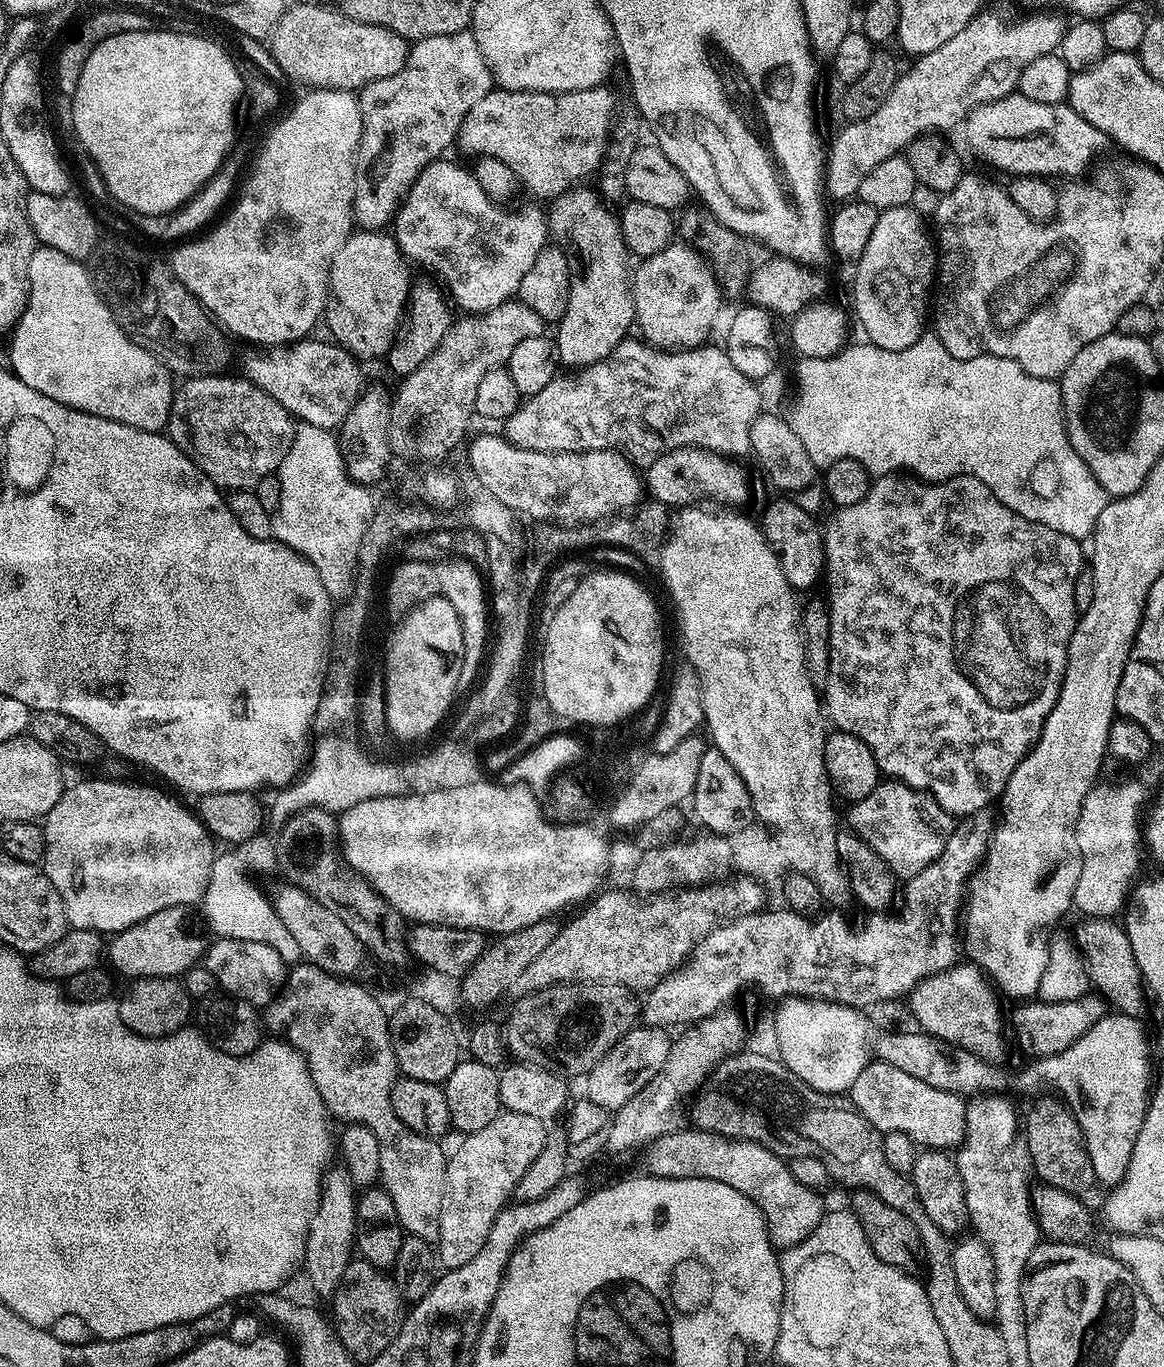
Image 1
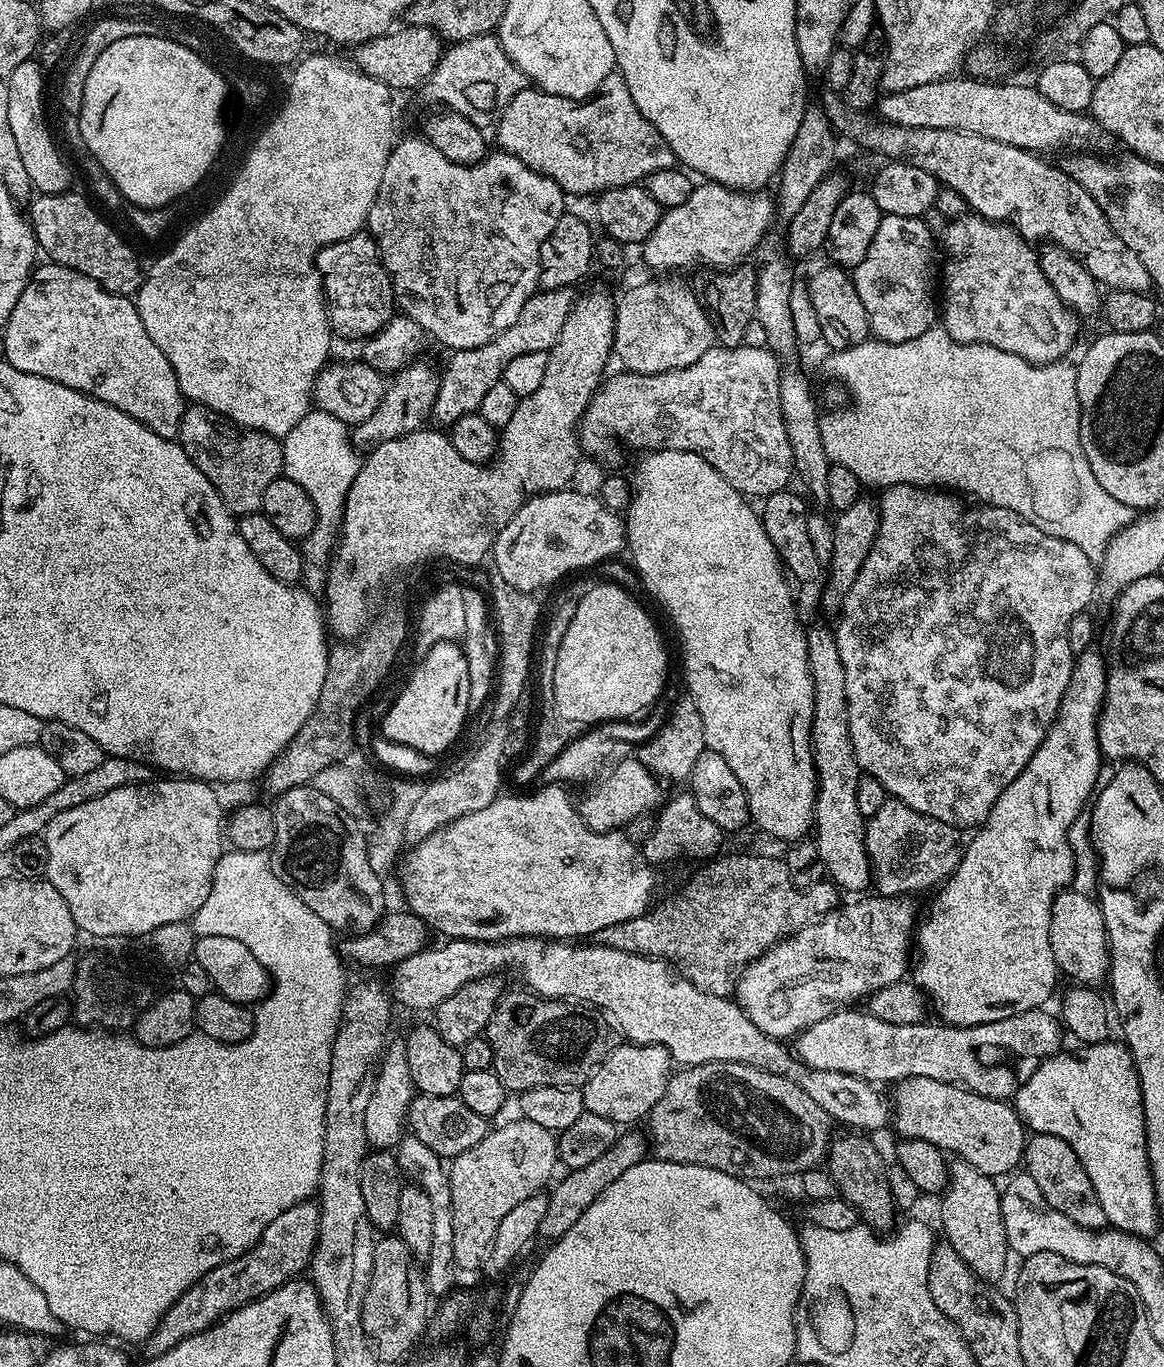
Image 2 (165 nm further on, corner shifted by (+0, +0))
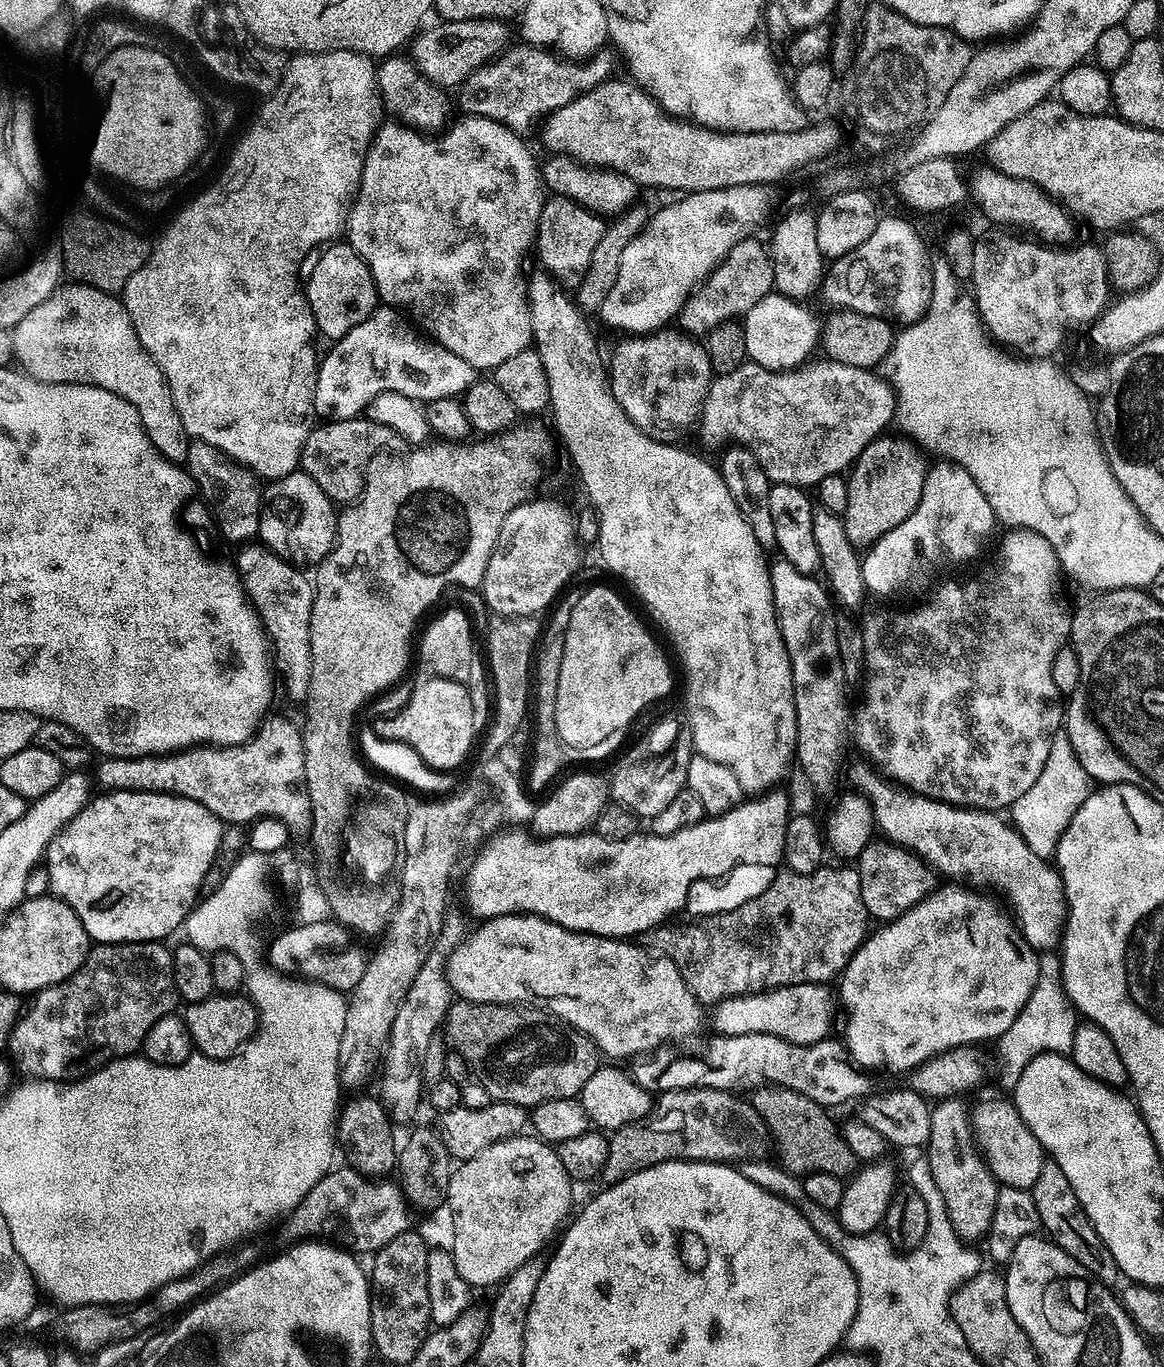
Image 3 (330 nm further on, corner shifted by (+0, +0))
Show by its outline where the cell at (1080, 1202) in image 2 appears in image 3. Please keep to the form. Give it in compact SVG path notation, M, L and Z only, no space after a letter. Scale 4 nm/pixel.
M1045 1159L1042 1174L1038 1174L1038 1182L1034 1182L1030 1191L1034 1206L1038 1210L1040 1227L1047 1233L1052 1243L1066 1250L1070 1258L1077 1260L1087 1272L1097 1280L1101 1280L1103 1284L1116 1286L1116 1283L1121 1283L1120 1268L1114 1262L1110 1250L1106 1250L1106 1242L1098 1238L1098 1230L1094 1230L1090 1218L1086 1218L1078 1202L1078 1194L1070 1190L1070 1181L1066 1179L1066 1174L1062 1174L1062 1170L1053 1160Z

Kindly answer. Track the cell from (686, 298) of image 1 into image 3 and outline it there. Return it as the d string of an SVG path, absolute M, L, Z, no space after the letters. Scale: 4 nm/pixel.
M657 330L647 334L632 334L617 346L610 356L610 387L618 406L627 414L628 420L648 436L671 441L680 436L691 424L695 425L701 413L708 386L714 379L708 351L699 339L683 330Z

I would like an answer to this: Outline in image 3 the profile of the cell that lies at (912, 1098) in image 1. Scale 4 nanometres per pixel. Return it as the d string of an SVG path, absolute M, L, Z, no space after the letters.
M984 1100L970 1112L972 1135L992 1175L1001 1185L1030 1190L1038 1182L1038 1174L1042 1174L1046 1153L1024 1117L1018 1114L1016 1104L1008 1100Z

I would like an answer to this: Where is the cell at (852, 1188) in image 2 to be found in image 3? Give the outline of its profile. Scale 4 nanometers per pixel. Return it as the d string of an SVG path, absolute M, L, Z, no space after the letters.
M761 1086L751 1093L750 1099L768 1126L774 1144L780 1147L779 1163L797 1178L812 1172L834 1174L848 1178L857 1171L858 1161L854 1150L844 1141L841 1125L831 1120L829 1109L818 1102L775 1086Z

